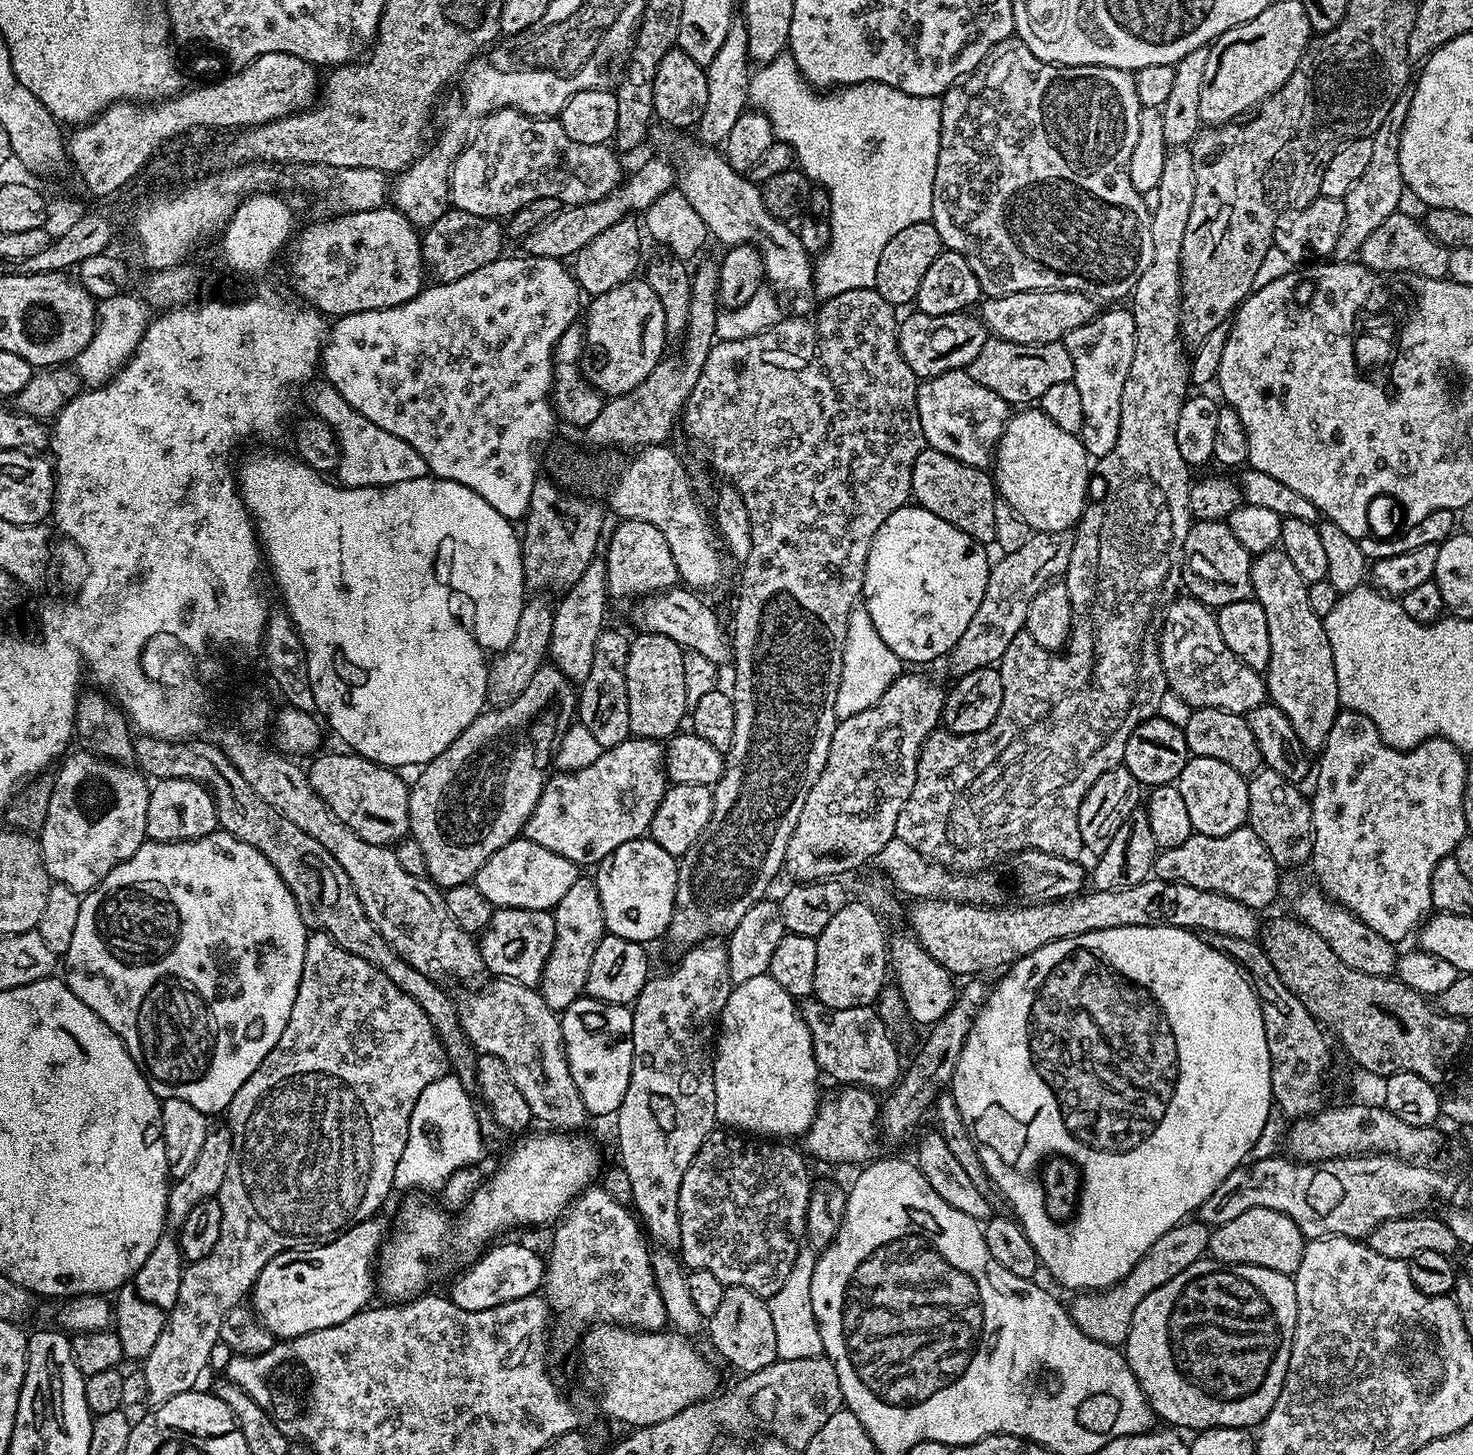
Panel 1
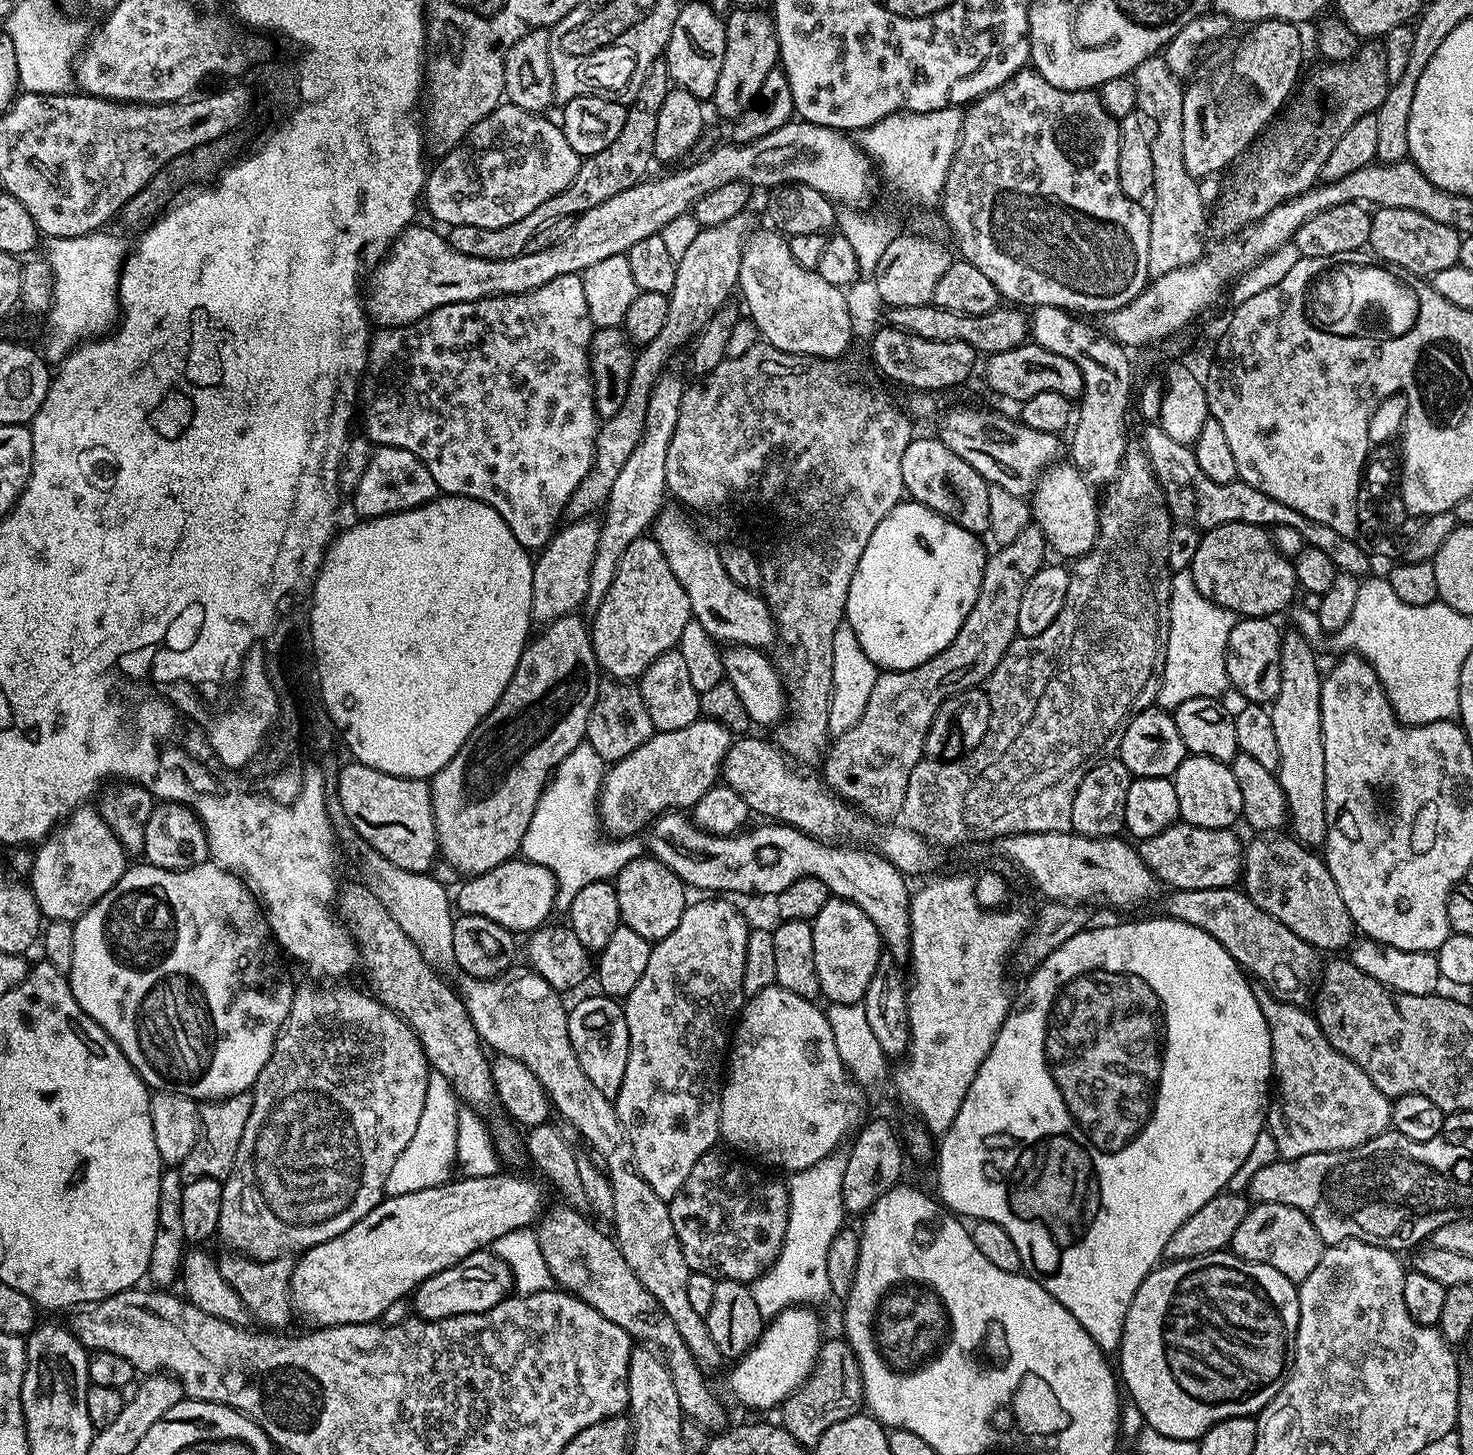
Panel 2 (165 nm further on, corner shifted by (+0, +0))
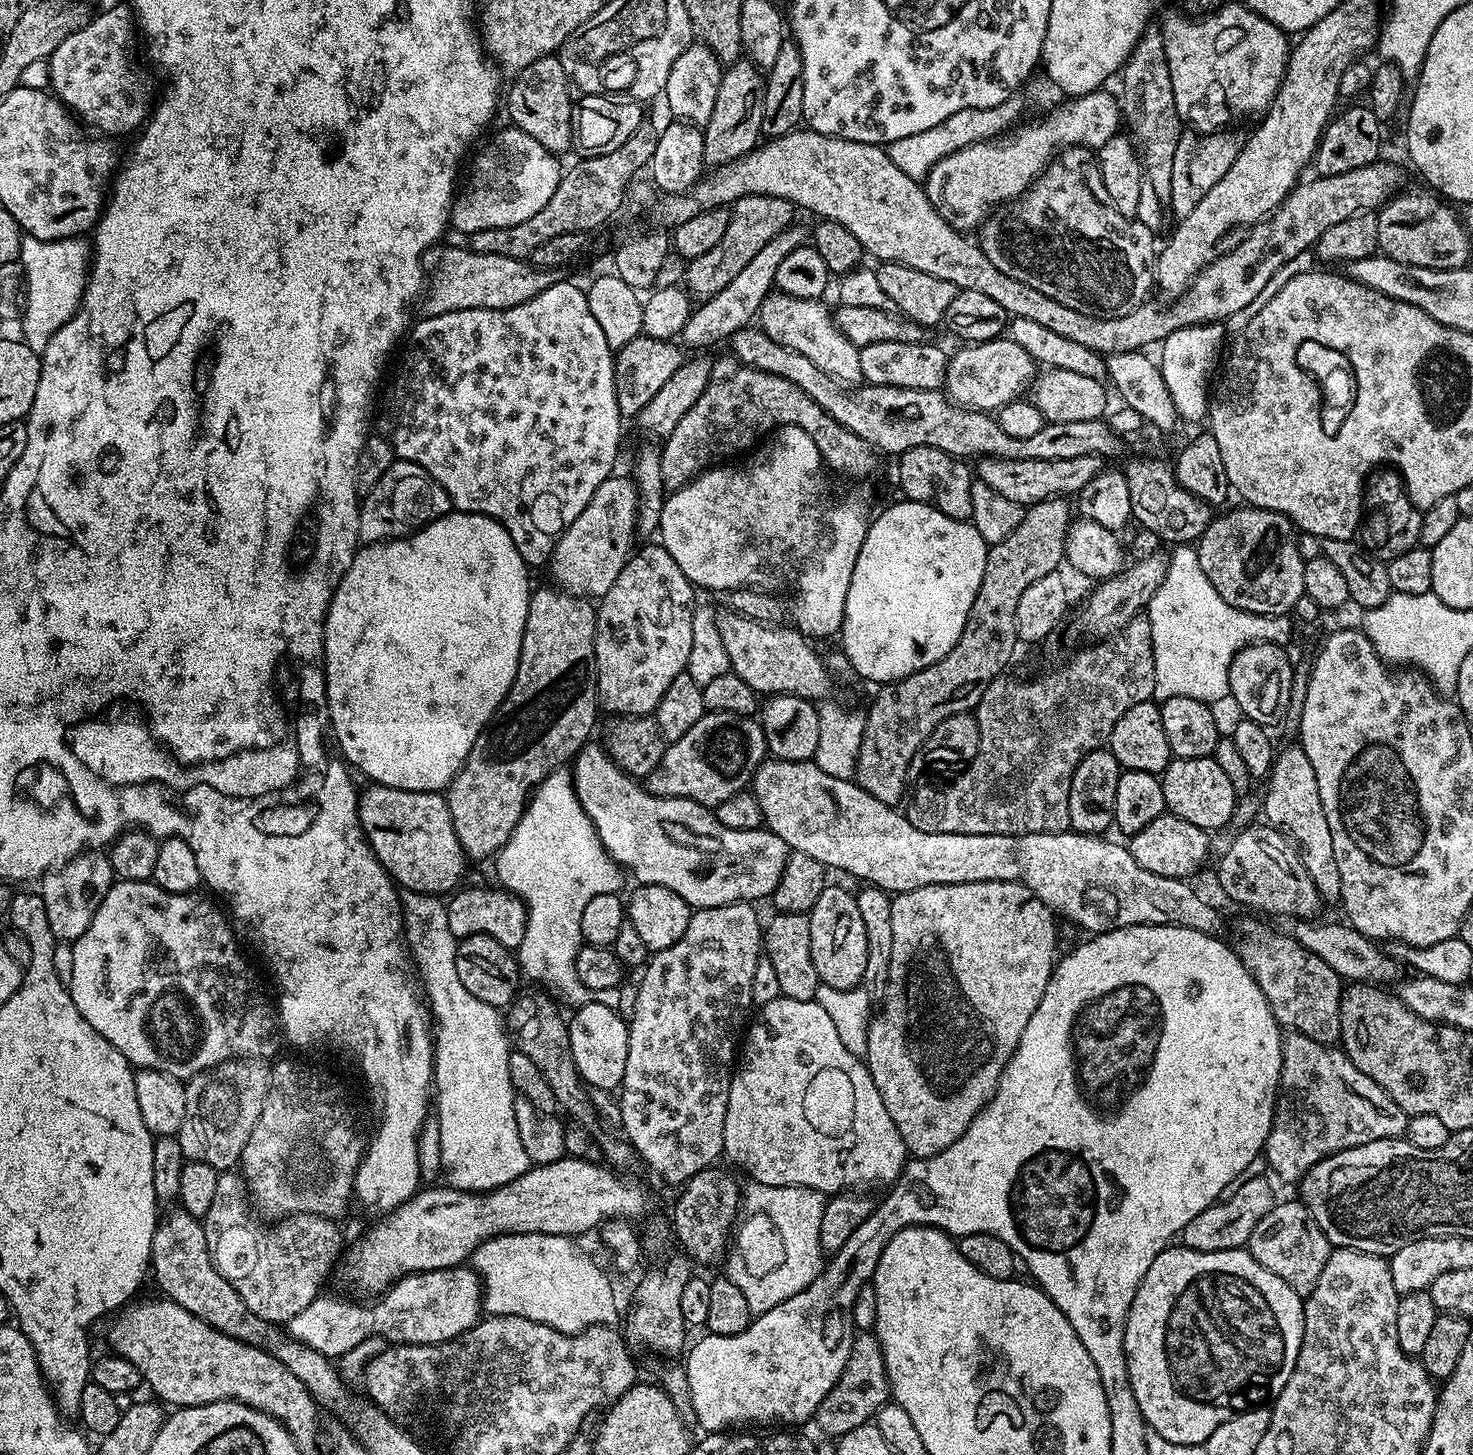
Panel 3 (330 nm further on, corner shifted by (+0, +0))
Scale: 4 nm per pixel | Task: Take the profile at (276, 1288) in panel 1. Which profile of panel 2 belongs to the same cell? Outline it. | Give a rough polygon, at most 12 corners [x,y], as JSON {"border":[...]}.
{"border":[[505,1174],[388,1196],[295,1261],[293,1309],[371,1324],[541,1215]]}

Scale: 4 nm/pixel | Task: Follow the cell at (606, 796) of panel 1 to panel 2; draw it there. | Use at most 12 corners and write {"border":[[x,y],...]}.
{"border":[[701,718],[607,769],[598,820],[632,836],[691,810],[734,739]]}

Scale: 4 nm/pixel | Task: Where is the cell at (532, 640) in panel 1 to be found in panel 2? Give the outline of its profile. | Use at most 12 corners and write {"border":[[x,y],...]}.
{"border":[[565,523],[532,566],[533,625],[583,605],[600,524]]}

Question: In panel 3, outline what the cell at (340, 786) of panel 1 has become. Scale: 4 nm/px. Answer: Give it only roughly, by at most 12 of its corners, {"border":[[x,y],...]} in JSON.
{"border":[[363,789],[360,824],[401,889],[443,897],[470,865],[447,799]]}

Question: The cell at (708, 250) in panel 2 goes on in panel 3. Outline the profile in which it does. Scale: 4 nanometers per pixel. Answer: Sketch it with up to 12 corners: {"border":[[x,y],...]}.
{"border":[[741,196],[726,234],[687,261],[702,298],[793,223],[781,196]]}

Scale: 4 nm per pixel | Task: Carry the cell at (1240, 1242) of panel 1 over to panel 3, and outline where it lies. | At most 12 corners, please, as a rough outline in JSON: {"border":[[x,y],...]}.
{"border":[[1299,1199],[1275,1204],[1246,1250],[1302,1298],[1334,1251]]}

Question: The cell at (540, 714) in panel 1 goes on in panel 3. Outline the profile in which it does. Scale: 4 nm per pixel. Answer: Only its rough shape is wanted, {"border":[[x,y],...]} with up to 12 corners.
{"border":[[531,593],[514,682],[446,789],[491,857],[589,743],[596,610]]}

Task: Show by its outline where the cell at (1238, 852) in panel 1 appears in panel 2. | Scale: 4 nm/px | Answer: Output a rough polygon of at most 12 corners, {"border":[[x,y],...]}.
{"border":[[1177,822],[1139,841],[1169,889],[1231,888],[1242,840]]}

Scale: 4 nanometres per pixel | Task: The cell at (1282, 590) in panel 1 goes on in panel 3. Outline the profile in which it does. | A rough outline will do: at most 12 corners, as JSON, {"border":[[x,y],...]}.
{"border":[[1303,748],[1275,757],[1264,816],[1339,901],[1330,822]]}

